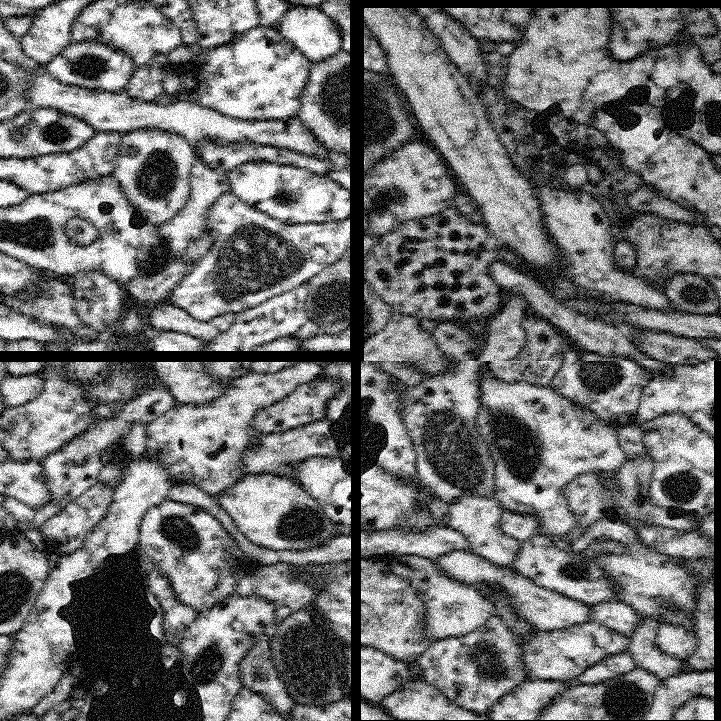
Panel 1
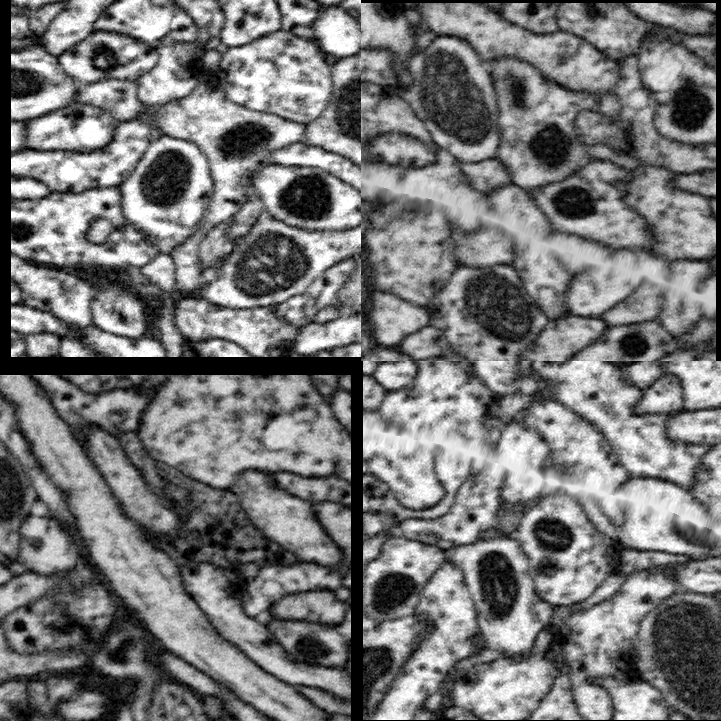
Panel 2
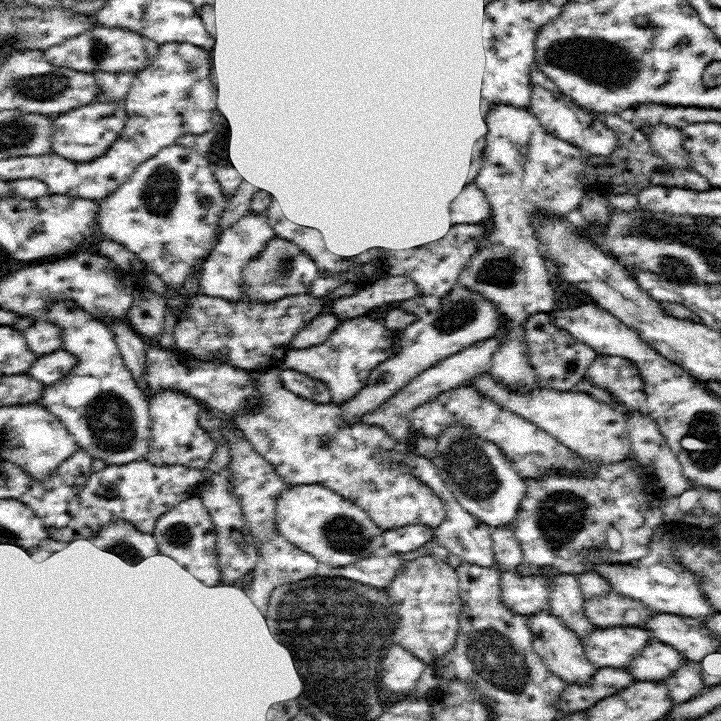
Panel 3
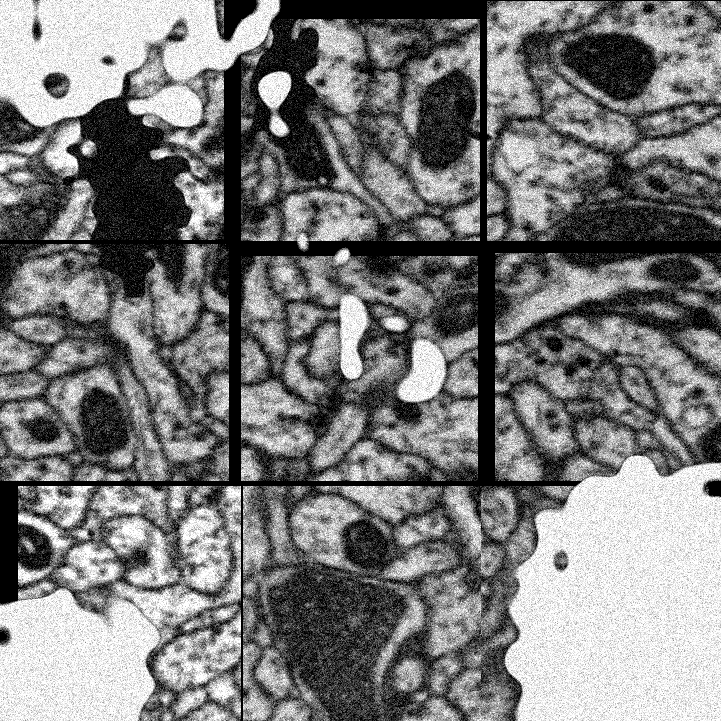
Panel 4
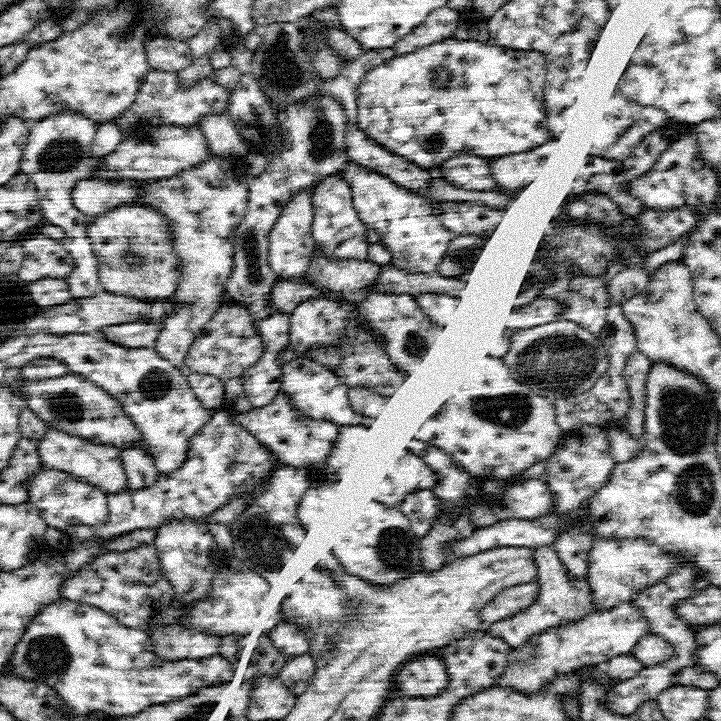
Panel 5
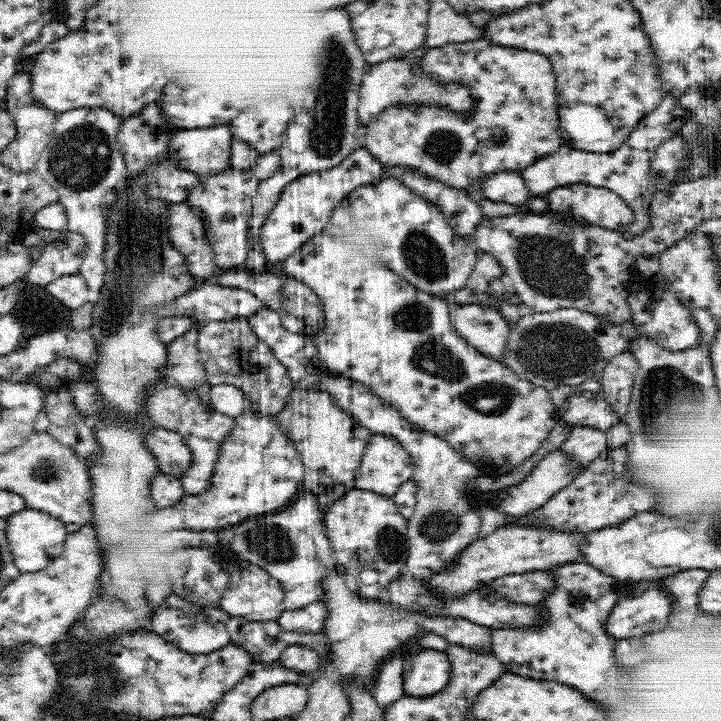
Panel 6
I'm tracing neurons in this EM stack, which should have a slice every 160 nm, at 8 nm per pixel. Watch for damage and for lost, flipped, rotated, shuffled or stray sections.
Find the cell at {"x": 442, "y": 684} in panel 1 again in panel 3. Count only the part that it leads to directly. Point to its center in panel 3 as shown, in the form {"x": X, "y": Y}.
{"x": 494, "y": 653}

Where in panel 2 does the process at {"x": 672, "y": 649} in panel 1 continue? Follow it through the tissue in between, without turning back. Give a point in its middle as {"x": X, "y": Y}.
{"x": 683, "y": 278}

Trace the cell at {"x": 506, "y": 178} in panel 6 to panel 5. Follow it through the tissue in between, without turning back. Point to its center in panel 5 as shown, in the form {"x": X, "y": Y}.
{"x": 467, "y": 171}

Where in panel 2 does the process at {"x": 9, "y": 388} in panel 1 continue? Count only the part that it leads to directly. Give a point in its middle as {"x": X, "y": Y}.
{"x": 392, "y": 375}

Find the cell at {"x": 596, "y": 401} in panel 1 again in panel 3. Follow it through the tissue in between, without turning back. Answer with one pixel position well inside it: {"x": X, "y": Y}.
{"x": 615, "y": 374}

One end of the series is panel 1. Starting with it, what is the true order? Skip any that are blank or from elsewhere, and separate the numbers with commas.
1, 2, 3, 4, 5, 6

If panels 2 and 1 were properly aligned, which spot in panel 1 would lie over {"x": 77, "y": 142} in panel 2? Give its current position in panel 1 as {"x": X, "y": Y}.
{"x": 62, "y": 138}

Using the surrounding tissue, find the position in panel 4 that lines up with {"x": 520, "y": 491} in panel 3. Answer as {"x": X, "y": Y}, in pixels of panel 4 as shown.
{"x": 507, "y": 496}

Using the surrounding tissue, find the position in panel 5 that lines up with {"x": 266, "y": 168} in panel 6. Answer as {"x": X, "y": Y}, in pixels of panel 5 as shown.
{"x": 261, "y": 165}

